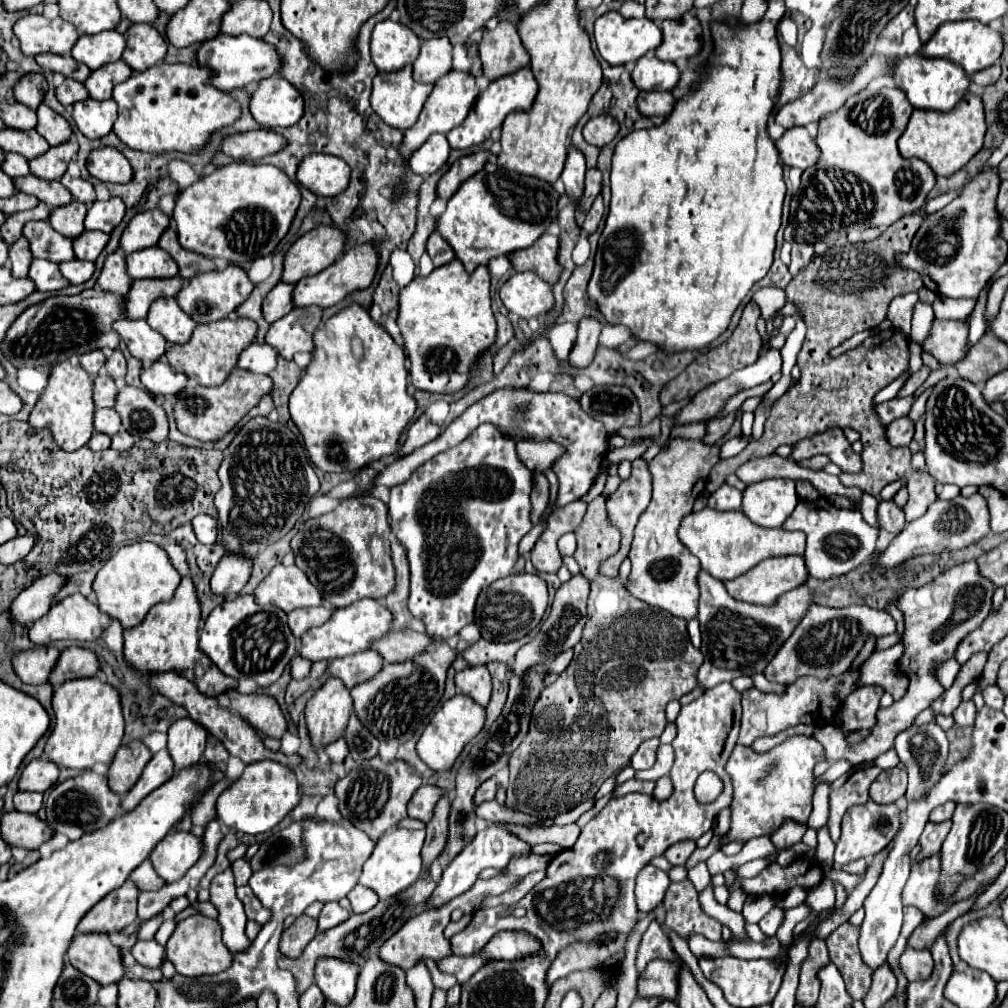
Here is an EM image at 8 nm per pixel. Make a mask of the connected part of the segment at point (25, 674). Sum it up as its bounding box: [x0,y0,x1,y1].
[12,645,60,685]

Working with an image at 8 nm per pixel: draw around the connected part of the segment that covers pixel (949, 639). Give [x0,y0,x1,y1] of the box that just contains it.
[814,561,994,765]

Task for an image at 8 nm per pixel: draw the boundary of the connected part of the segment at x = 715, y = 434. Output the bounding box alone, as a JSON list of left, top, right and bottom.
[704,413,736,443]

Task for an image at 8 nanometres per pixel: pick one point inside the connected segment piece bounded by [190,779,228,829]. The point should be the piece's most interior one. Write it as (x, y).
(203, 812)

